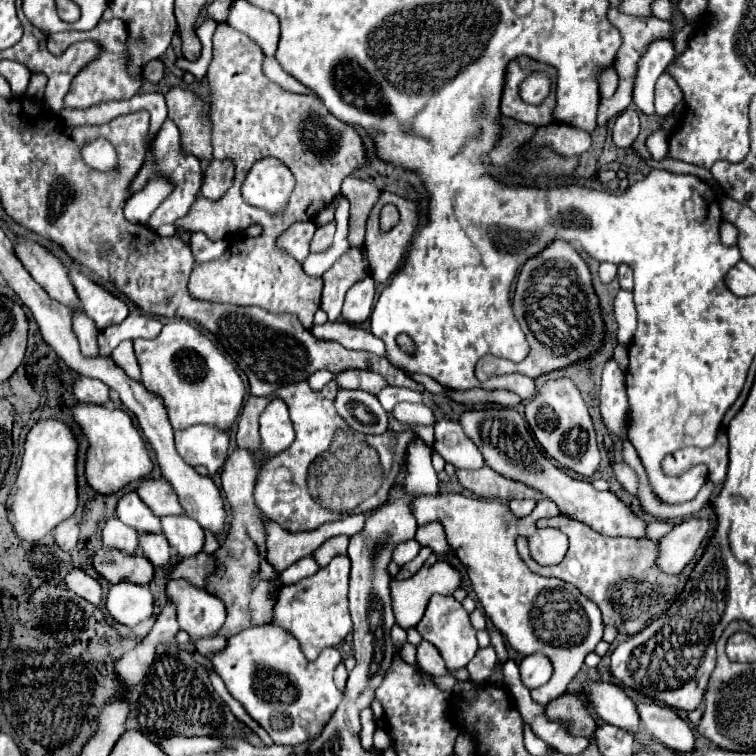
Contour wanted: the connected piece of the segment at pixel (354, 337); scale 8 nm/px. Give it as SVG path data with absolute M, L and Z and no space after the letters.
M336 320L336 322L314 326L312 334L320 340L336 340L350 350L366 350L378 356L386 356L386 346L380 338L372 336L372 332L356 324L348 324L346 320Z

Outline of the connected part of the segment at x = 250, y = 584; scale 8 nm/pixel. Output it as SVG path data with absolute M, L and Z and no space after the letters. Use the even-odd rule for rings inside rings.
M236 448L224 468L222 468L222 490L226 490L226 498L230 500L230 508L234 512L230 532L226 536L226 542L214 552L218 568L208 578L208 592L224 600L228 618L220 630L220 636L234 636L236 632L250 628L250 626L264 626L272 620L272 608L274 598L270 598L272 592L280 590L280 580L274 568L264 560L264 524L258 516L258 508L254 504L254 482L258 476L256 458L248 450Z

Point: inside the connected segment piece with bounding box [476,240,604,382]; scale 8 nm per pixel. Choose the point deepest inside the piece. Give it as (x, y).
(555, 302)

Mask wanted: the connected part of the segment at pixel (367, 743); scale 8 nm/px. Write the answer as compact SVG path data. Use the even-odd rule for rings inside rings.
M366 708L366 710L362 710L360 718L362 718L362 734L360 734L362 746L368 748L368 750L372 750L372 748L374 748L372 736L374 736L374 732L376 732L376 720L374 720L374 714L372 714L370 708Z

